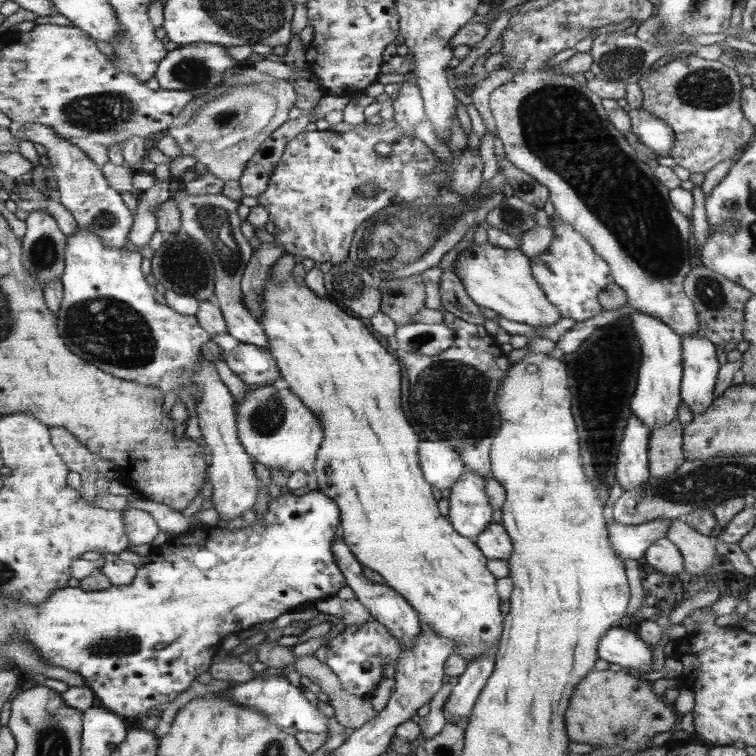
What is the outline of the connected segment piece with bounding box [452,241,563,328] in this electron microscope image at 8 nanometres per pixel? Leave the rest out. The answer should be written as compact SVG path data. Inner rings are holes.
M489 241L477 243L459 253L452 270L460 277L466 293L478 306L491 308L512 322L538 328L552 326L563 317L534 278L532 259L520 249L504 249Z

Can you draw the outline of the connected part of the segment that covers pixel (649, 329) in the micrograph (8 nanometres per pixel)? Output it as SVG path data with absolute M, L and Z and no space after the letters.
M632 312L631 325L641 344L643 360L637 375L637 385L631 400L632 414L640 418L649 430L669 425L676 418L680 406L680 380L682 376L683 342L677 331L649 314Z

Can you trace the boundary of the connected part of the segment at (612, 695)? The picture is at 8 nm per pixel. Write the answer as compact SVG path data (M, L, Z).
M593 669L584 681L570 697L569 708L565 710L565 729L569 731L571 742L592 744L592 746L620 746L624 752L639 752L641 748L646 749L649 740L661 732L668 732L676 724L676 712L662 700L662 696L656 696L652 692L652 686L648 680L638 680L638 675L629 671L612 671Z

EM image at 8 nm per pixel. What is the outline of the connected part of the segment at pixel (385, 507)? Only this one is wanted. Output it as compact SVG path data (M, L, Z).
M270 272L269 277L266 278L266 283L264 283L264 295L261 296L261 303L263 314L258 320L260 320L265 333L268 335L269 346L267 348L276 359L281 377L288 382L289 389L298 395L298 398L301 398L301 401L321 419L321 427L325 431L325 438L317 452L314 472L316 472L318 489L325 492L326 495L330 496L330 499L334 500L334 503L338 504L342 518L340 530L342 540L344 540L352 555L363 568L370 568L380 574L386 586L389 586L407 600L407 603L418 613L421 625L426 623L430 627L434 627L434 631L438 632L437 634L453 639L453 642L457 643L455 653L465 658L468 664L476 660L483 653L486 653L495 642L499 642L500 636L504 633L505 620L502 620L502 610L500 610L497 578L488 570L484 552L480 550L472 539L458 534L447 516L441 514L438 506L438 493L433 489L432 484L424 478L424 471L421 469L420 461L420 438L418 438L416 430L406 420L406 416L404 416L404 412L400 408L400 388L402 388L400 370L402 368L400 368L398 360L366 330L366 326L358 320L357 316L346 314L338 304L334 304L330 300L328 295L325 299L320 299L306 286L304 280L302 283L298 283L293 274L289 274L289 278L286 278L286 281L274 281Z

